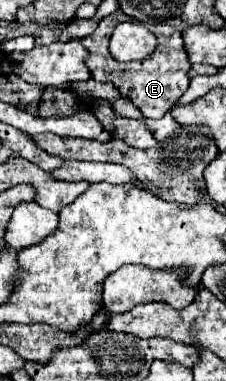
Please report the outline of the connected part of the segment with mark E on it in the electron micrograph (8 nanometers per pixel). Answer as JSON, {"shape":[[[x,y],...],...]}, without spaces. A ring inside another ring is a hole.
{"shape":[[[111,17],[101,19],[99,27],[91,35],[81,39],[85,49],[91,53],[89,59],[87,59],[87,67],[89,67],[89,71],[91,71],[95,81],[113,83],[121,91],[123,97],[131,99],[133,105],[141,109],[141,113],[145,117],[159,119],[159,117],[163,117],[175,105],[175,101],[189,87],[191,63],[187,59],[187,51],[184,48],[181,32],[165,23],[148,23],[146,24],[147,29],[157,37],[158,41],[157,49],[155,49],[153,55],[149,59],[145,59],[145,61],[119,63],[109,53],[109,37],[111,37],[116,23],[117,21]]]}

